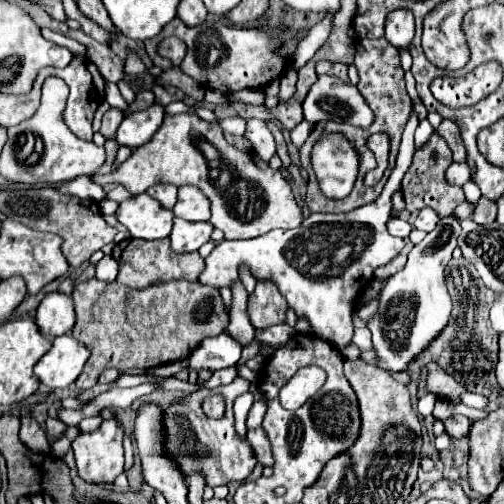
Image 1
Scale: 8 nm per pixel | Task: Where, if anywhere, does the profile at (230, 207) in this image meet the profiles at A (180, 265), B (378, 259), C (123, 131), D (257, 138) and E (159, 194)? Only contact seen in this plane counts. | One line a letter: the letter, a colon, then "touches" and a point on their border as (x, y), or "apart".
A: apart
B: touches (265, 233)
C: touches (152, 136)
D: touches (260, 156)
E: touches (162, 183)

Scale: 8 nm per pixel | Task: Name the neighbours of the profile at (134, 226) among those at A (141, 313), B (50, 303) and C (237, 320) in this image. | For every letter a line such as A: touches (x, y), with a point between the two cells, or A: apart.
A: apart
B: apart
C: apart

